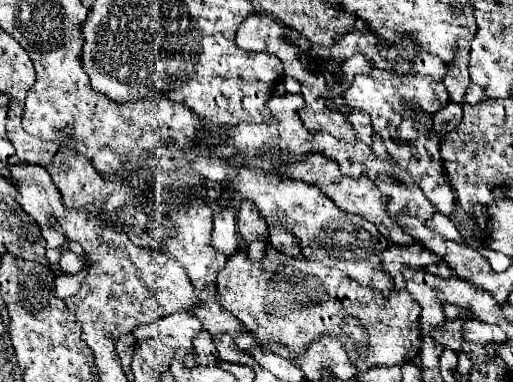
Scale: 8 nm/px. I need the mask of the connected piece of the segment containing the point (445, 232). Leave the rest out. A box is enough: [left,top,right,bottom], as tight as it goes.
[427,213,467,245]

